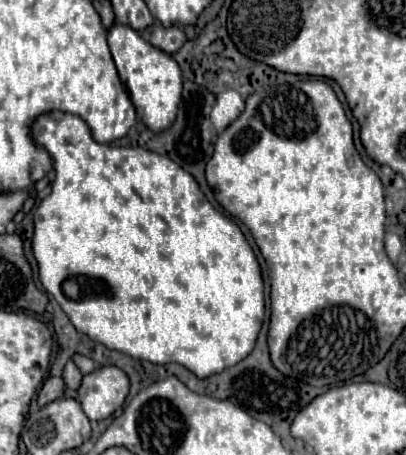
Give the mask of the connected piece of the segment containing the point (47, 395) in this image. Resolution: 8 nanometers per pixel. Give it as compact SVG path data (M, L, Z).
M48 377L42 385L42 389L36 393L36 401L40 407L44 407L46 403L54 401L54 399L60 399L64 395L64 383L60 377Z

